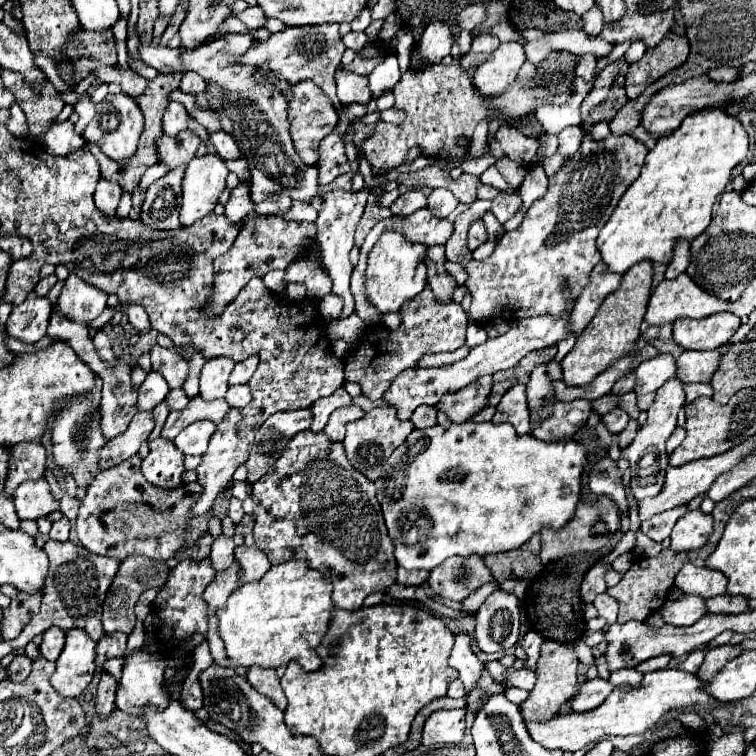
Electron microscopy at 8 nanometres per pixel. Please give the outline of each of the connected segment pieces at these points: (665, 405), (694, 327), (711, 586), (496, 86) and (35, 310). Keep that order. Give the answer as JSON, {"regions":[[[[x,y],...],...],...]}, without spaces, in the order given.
{"regions":[[[[677,373],[673,375],[673,379],[669,379],[659,391],[657,397],[653,401],[653,405],[647,411],[647,423],[639,429],[635,441],[623,451],[623,457],[629,459],[631,463],[631,471],[633,471],[633,479],[631,479],[631,489],[635,499],[645,499],[645,497],[653,497],[661,491],[663,481],[665,481],[665,469],[667,469],[667,453],[665,453],[665,443],[669,439],[669,435],[673,433],[675,425],[677,425],[677,413],[685,403],[685,389],[683,389],[683,381],[677,377]]],[[[717,313],[705,319],[677,319],[673,323],[673,341],[683,349],[711,351],[729,341],[741,321],[733,313]]],[[[685,563],[685,567],[675,577],[675,587],[687,595],[709,599],[727,593],[727,577],[721,575],[721,571],[713,571],[709,567],[695,567],[693,563]]],[[[501,43],[489,59],[475,69],[473,85],[485,97],[501,95],[515,79],[525,63],[525,51],[519,43]]],[[[29,293],[29,297],[13,307],[7,319],[7,333],[19,341],[35,343],[45,335],[49,325],[53,305],[45,297],[37,297],[37,293]]]]}

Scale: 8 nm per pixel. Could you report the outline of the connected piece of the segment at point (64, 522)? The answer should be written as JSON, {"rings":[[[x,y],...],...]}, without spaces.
{"rings":[[[63,517],[61,521],[53,523],[53,529],[51,529],[49,537],[55,539],[55,541],[67,541],[69,539],[69,531],[71,531],[71,523],[69,523],[67,517]]]}

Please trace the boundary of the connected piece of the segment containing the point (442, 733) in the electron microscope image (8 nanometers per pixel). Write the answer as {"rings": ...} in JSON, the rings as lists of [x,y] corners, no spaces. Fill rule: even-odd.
{"rings":[[[465,709],[435,711],[423,727],[423,745],[459,745],[465,735]]]}

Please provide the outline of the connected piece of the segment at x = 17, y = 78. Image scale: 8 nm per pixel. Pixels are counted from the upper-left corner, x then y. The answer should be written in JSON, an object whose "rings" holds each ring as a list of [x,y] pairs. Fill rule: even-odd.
{"rings":[[[1,69],[1,77],[3,77],[5,87],[9,91],[13,91],[17,103],[23,107],[23,111],[27,115],[29,133],[33,137],[37,137],[37,139],[45,137],[45,133],[53,127],[53,121],[57,119],[57,115],[65,107],[63,99],[55,91],[55,87],[49,81],[45,81],[43,91],[37,95],[23,81],[21,73],[13,73],[13,71]]]}

